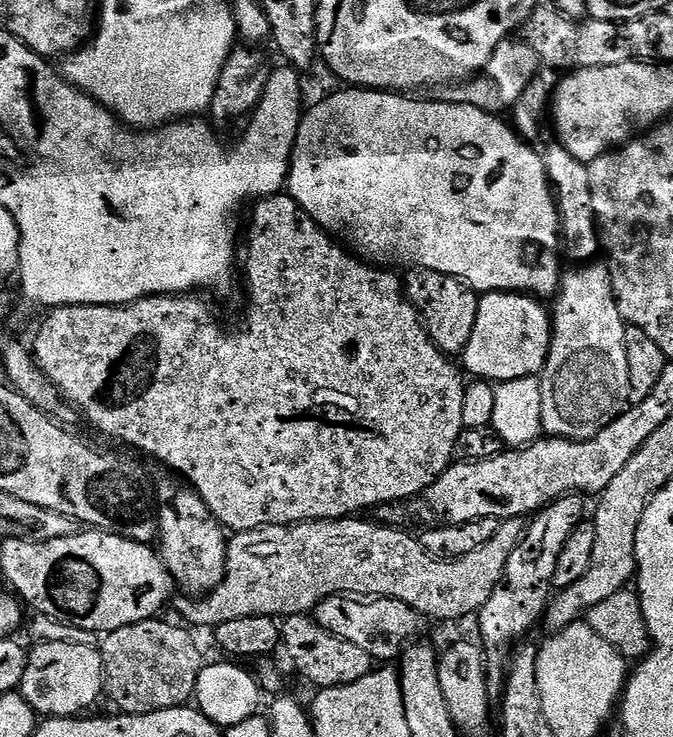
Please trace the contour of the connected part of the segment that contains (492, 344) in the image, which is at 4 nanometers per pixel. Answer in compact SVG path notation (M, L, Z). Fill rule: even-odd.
M519 292L483 293L474 334L462 353L463 371L480 382L517 380L543 372L552 345L552 318L540 304L539 299Z

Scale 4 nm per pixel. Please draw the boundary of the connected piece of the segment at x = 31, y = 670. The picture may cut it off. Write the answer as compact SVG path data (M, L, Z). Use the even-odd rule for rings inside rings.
M74 642L37 643L28 654L26 674L18 695L41 717L79 717L96 699L101 699L104 690L104 671L99 651L93 646L78 646Z

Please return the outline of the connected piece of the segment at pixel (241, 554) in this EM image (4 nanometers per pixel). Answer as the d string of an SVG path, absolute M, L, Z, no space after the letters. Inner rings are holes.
M345 518L342 520L305 520L302 524L267 524L265 528L255 528L249 532L237 532L228 540L228 561L224 566L224 577L220 584L210 593L199 598L180 598L176 608L180 611L179 619L187 622L189 625L197 624L200 628L208 628L214 630L222 622L231 622L234 618L254 618L255 616L271 616L273 618L287 618L289 616L298 616L308 614L315 609L317 604L326 599L328 596L355 596L357 598L383 598L385 600L401 600L403 604L409 604L415 612L419 612L421 617L432 620L460 620L463 616L475 617L479 613L482 606L486 606L486 602L490 602L490 594L494 594L494 590L498 586L498 582L502 578L502 574L506 570L506 562L508 556L514 550L514 546L518 546L518 542L524 536L526 527L523 519L502 520L497 523L494 530L494 538L490 538L490 542L482 542L482 546L478 546L478 550L470 550L470 554L466 554L462 558L454 558L453 560L439 560L434 558L420 545L419 539L415 535L411 536L405 529L400 526L389 526L379 522L373 522L368 518Z

